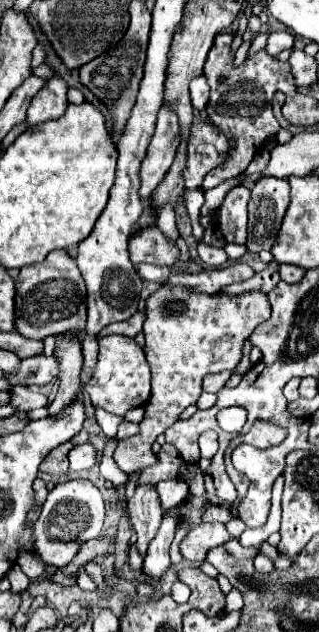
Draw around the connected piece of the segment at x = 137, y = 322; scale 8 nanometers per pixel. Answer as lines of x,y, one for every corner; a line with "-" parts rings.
137,312
133,314
129,320
125,322
115,322
115,324
109,324
109,328
105,328
101,336
109,336
109,334
121,334
121,336
129,336
129,338
135,338
139,332
143,332
143,322
145,322
145,312

